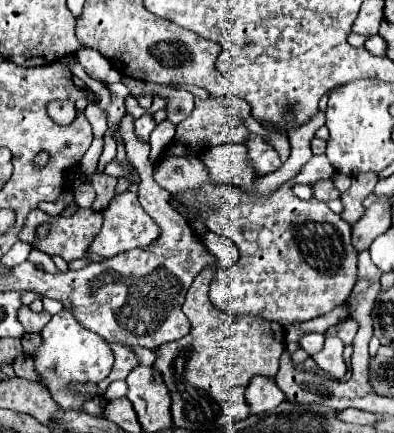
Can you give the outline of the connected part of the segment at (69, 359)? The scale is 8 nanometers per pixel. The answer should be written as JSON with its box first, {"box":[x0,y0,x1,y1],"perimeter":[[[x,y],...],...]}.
{"box":[35,309,115,411],"perimeter":[[[67,309],[59,311],[57,315],[51,317],[51,321],[43,327],[41,337],[43,337],[43,345],[37,351],[35,367],[43,375],[43,383],[47,385],[47,389],[51,391],[53,399],[59,403],[61,409],[79,411],[87,399],[83,395],[77,395],[75,391],[67,389],[67,385],[71,381],[91,381],[91,383],[103,381],[111,373],[111,367],[115,361],[111,347],[97,333],[87,331],[75,319],[75,315]]]}

